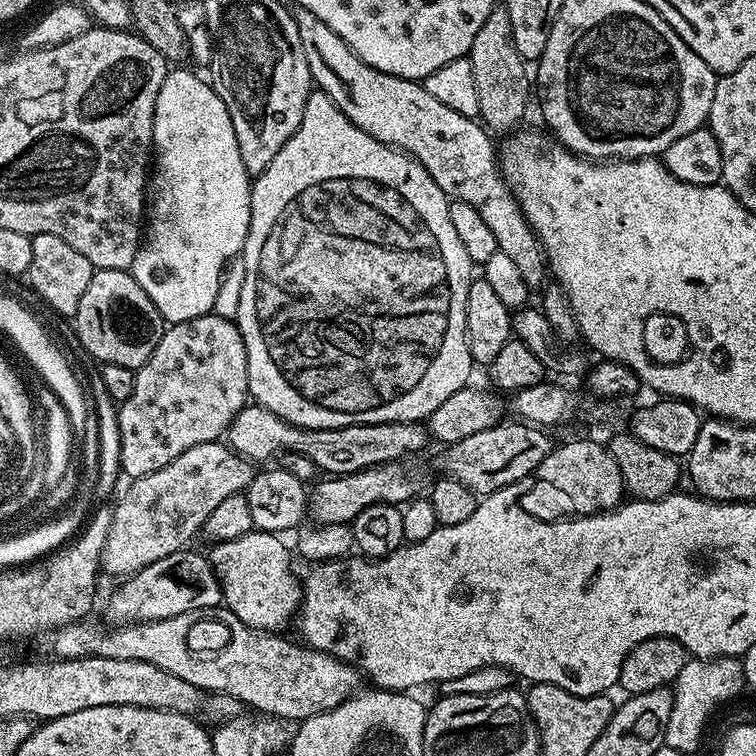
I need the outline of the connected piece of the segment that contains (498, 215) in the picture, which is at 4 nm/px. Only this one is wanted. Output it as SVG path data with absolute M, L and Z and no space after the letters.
M297 7L294 15L298 26L298 38L302 38L302 51L306 54L306 62L310 66L313 85L327 94L334 102L334 106L338 106L338 110L342 110L342 114L346 114L346 118L354 122L354 126L358 126L378 142L399 148L401 152L413 156L424 167L426 174L430 174L430 178L438 182L440 189L448 195L449 201L457 200L474 206L474 210L478 210L480 217L486 221L486 226L490 226L494 233L498 251L507 254L514 262L514 267L522 274L522 282L526 282L529 290L543 289L548 276L544 250L540 247L535 232L528 225L528 220L520 211L516 196L500 171L494 144L492 148L493 137L483 123L479 119L458 114L458 110L450 110L450 106L438 102L438 98L433 98L423 83L398 78L394 74L382 74L382 70L374 70L374 66L362 62L358 54L354 54L351 46L342 42L342 38L338 38L338 34L334 34L334 30L330 30L330 26L322 22L322 18L314 18L310 10Z

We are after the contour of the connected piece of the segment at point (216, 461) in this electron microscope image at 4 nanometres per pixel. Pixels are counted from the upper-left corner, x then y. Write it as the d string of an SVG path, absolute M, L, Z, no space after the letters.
M213 442L190 446L190 450L178 454L178 458L162 466L162 470L154 470L154 474L135 477L129 483L132 485L121 494L120 501L112 508L110 534L106 538L106 544L102 546L101 569L116 576L115 578L127 578L138 570L150 566L150 562L158 562L158 558L166 558L191 545L188 543L195 538L196 532L198 536L206 518L210 518L210 513L226 498L241 495L247 489L253 475L253 461L228 447L227 443Z

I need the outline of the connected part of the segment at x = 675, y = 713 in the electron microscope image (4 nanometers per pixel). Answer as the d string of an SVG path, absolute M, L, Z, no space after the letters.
M720 656L716 660L697 660L695 658L690 658L687 662L682 666L682 674L678 674L678 678L676 679L676 683L672 688L672 709L670 710L670 722L666 722L666 734L664 735L664 742L667 747L673 748L674 750L678 750L681 754L688 754L688 752L692 752L696 747L700 744L700 735L704 732L704 723L707 722L708 719L711 721L713 719L712 711L715 710L719 704L721 706L727 705L729 702L727 700L732 700L736 695L739 694L740 691L745 691L746 685L744 682L744 666L743 663L737 657L734 656Z

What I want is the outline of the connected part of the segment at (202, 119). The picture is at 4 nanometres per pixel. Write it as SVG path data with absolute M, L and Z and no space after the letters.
M176 66L169 71L168 77L162 82L162 90L158 90L158 102L154 102L154 163L150 168L150 179L146 189L146 239L141 243L138 254L134 254L134 262L131 266L131 274L146 290L150 302L154 302L156 309L162 314L162 318L168 324L186 322L190 318L207 316L212 312L214 297L218 295L220 278L228 267L228 261L237 259L244 251L244 243L248 237L250 226L250 198L252 186L246 166L242 166L242 154L238 154L238 138L234 138L234 122L230 122L230 110L218 98L218 94L212 89L211 83L192 72L187 72L187 67Z

